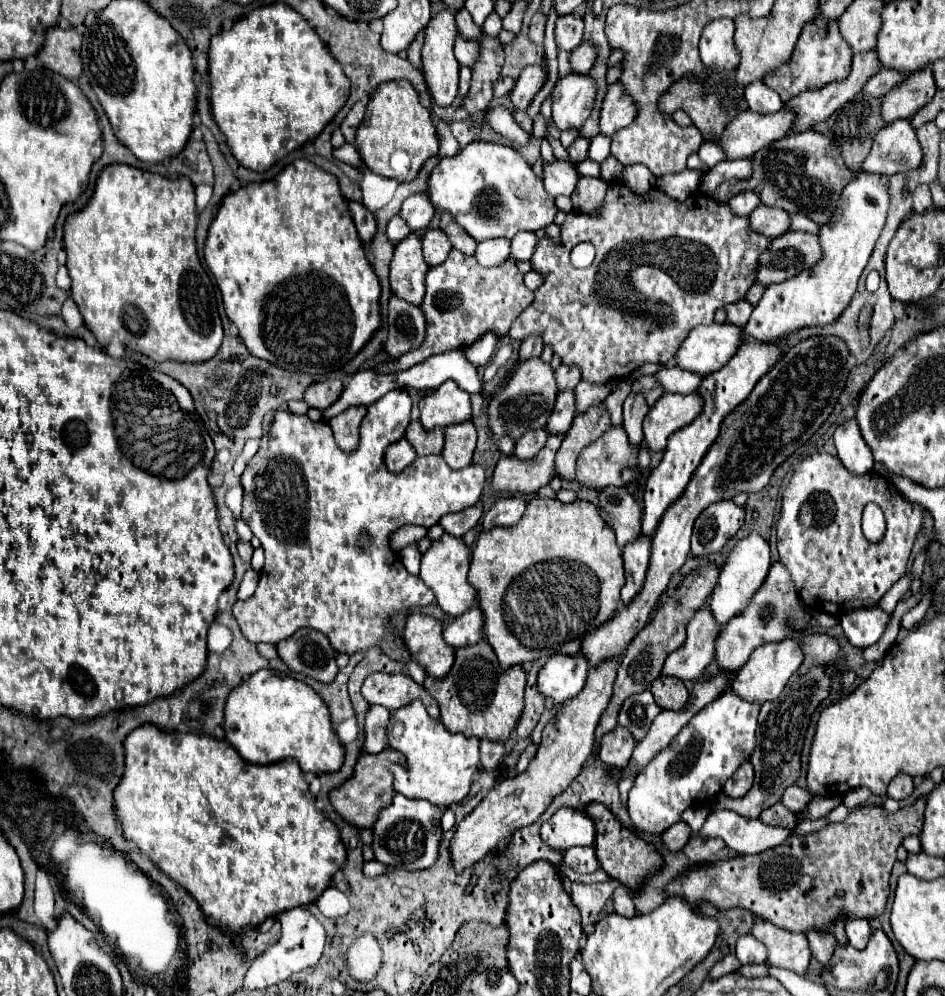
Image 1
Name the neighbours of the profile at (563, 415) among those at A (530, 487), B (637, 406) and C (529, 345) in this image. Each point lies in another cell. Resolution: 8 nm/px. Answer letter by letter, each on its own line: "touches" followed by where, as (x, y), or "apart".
A: touches (555, 433)
B: apart
C: apart

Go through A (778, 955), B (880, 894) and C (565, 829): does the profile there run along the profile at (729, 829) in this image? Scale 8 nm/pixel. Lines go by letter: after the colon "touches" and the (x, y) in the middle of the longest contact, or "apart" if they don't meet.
A: apart
B: touches (767, 849)
C: apart

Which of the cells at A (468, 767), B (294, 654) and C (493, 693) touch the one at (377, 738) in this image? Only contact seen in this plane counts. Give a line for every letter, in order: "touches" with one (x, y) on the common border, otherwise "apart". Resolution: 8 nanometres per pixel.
A: touches (387, 728)
B: apart
C: apart

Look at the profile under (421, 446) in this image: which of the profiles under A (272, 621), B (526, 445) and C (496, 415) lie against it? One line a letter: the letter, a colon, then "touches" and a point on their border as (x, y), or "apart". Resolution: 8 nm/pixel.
A: touches (428, 455)
B: apart
C: apart

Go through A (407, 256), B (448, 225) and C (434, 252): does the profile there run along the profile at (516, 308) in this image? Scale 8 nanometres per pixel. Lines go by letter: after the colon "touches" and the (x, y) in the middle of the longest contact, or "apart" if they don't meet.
A: touches (425, 286)
B: touches (462, 252)
C: touches (444, 260)

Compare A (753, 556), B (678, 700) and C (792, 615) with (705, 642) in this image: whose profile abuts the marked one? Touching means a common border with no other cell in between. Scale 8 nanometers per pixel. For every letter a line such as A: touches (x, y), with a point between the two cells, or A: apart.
A: touches (713, 615)
B: touches (673, 675)
C: touches (715, 642)

